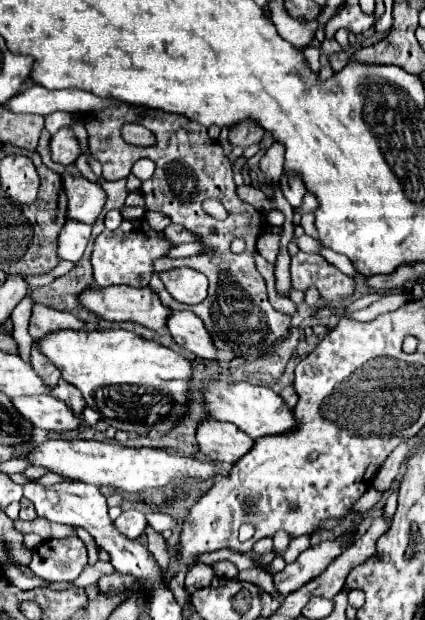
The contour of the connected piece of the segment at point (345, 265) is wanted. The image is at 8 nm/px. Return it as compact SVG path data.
M322 248L322 252L320 252L324 258L328 258L328 262L330 264L334 264L340 272L344 272L346 276L358 276L358 270L354 268L354 264L346 258L346 256L342 256L342 254L336 254L336 252L332 252L332 250L328 250L328 248Z

